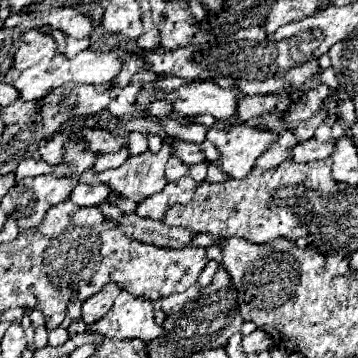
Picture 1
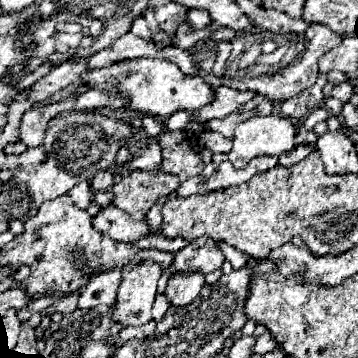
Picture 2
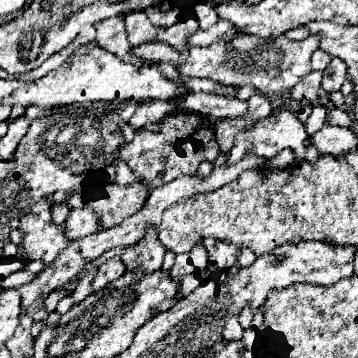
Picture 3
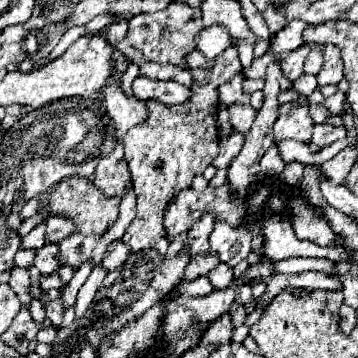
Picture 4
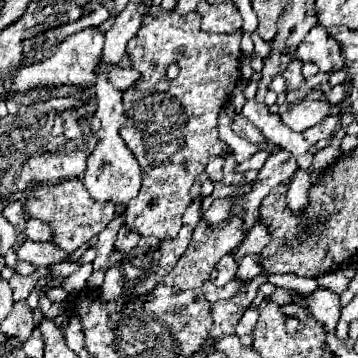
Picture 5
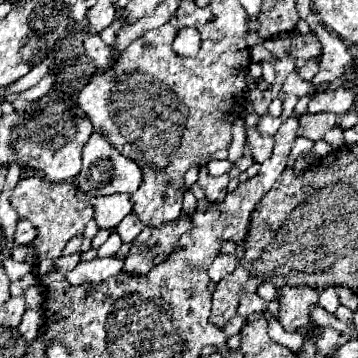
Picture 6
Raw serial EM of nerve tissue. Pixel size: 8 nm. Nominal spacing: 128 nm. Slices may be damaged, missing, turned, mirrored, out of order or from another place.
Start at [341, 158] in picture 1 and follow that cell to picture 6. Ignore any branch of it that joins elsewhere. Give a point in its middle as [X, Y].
[314, 127]

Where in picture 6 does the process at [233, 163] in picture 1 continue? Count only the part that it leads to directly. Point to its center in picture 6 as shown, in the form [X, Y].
[340, 102]

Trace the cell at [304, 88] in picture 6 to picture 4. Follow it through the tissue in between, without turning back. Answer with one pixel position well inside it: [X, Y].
[292, 64]

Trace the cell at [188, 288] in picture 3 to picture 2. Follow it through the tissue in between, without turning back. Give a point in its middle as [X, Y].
[161, 305]

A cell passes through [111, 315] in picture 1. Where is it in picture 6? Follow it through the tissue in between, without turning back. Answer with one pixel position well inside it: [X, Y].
[168, 113]

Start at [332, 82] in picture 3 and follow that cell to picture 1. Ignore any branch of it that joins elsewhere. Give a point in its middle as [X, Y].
[348, 114]

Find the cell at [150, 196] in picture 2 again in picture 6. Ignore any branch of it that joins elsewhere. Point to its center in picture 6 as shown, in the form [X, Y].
[150, 330]

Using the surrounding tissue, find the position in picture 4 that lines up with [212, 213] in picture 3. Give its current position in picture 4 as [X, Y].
[212, 213]

